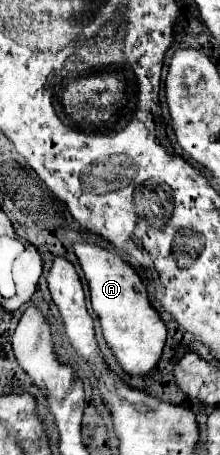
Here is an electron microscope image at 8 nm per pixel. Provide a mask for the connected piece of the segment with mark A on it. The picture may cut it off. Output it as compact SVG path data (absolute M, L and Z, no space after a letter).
M73 244L73 252L89 284L91 306L101 320L103 336L125 372L137 376L151 370L163 352L167 326L151 306L145 284L129 262L97 244Z

